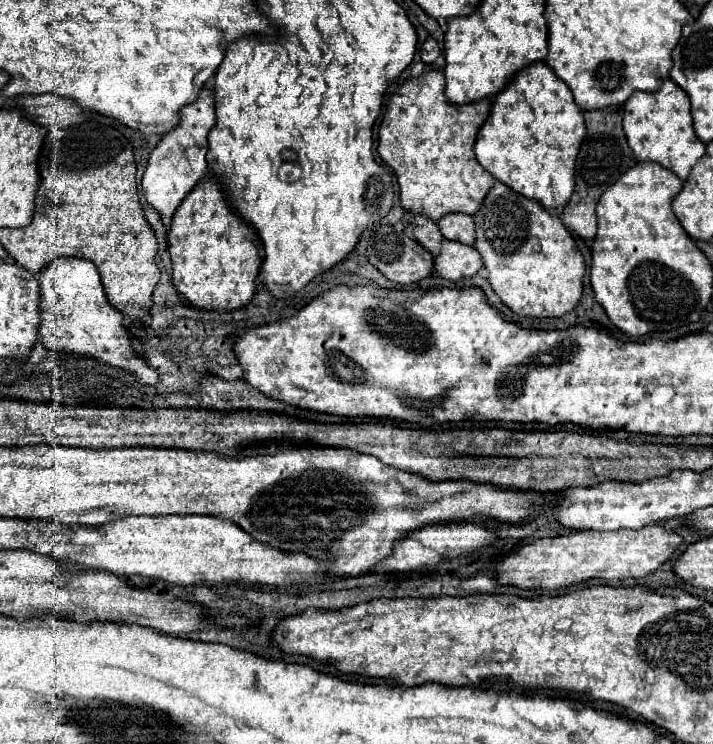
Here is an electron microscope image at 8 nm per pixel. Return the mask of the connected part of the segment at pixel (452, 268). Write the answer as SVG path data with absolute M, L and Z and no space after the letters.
M447 241L441 243L441 253L435 257L435 271L449 281L459 281L463 277L475 275L483 267L481 255L475 247Z

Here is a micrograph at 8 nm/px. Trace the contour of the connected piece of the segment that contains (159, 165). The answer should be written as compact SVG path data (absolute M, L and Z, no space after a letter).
M203 87L199 91L199 97L179 111L179 125L175 129L171 129L169 133L165 133L161 137L161 141L157 143L157 147L153 149L141 187L143 187L147 203L153 209L157 209L161 217L169 219L175 213L175 209L179 207L179 203L183 201L183 197L207 173L207 161L205 161L207 135L215 127L215 121L217 121L215 95L209 87Z

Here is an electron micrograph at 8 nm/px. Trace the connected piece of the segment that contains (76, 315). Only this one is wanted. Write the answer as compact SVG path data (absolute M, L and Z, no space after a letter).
M61 257L51 261L43 271L35 275L41 289L39 301L39 337L41 343L55 353L77 353L99 359L113 367L123 367L139 377L145 385L157 383L157 371L153 371L131 347L131 333L123 323L123 315L107 301L97 267L87 259Z

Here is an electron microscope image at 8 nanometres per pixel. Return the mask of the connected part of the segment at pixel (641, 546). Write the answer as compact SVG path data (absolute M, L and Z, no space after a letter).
M659 523L645 525L641 529L617 529L617 531L595 531L581 529L571 535L561 535L555 539L537 539L499 563L497 579L503 585L515 585L521 589L561 589L591 577L601 579L629 579L645 577L661 567L683 539L665 529Z

